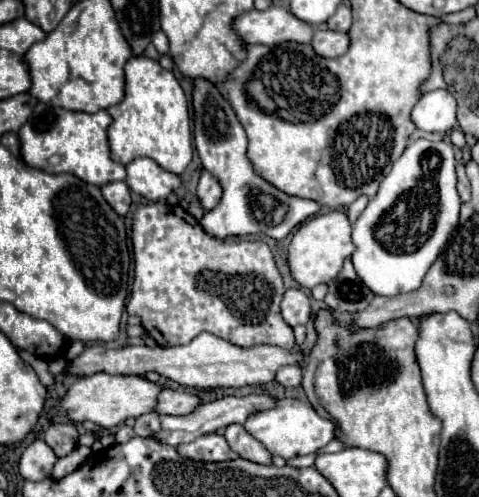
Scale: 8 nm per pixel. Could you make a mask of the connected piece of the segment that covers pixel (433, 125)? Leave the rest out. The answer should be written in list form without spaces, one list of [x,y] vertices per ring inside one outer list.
[[[431,90],[417,100],[411,120],[425,132],[449,132],[457,126],[455,112],[457,102],[447,90]]]

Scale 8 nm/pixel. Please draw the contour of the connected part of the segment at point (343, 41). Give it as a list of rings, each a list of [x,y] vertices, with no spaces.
[[[315,30],[311,46],[323,58],[337,58],[337,56],[343,56],[347,52],[349,36],[339,34],[335,30]]]

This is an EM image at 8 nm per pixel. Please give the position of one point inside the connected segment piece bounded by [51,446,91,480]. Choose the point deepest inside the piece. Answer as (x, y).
(66, 465)

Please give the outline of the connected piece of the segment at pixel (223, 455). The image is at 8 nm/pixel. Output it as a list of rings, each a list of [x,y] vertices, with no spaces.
[[[205,434],[189,444],[179,444],[177,452],[197,462],[227,462],[239,458],[219,434]]]

